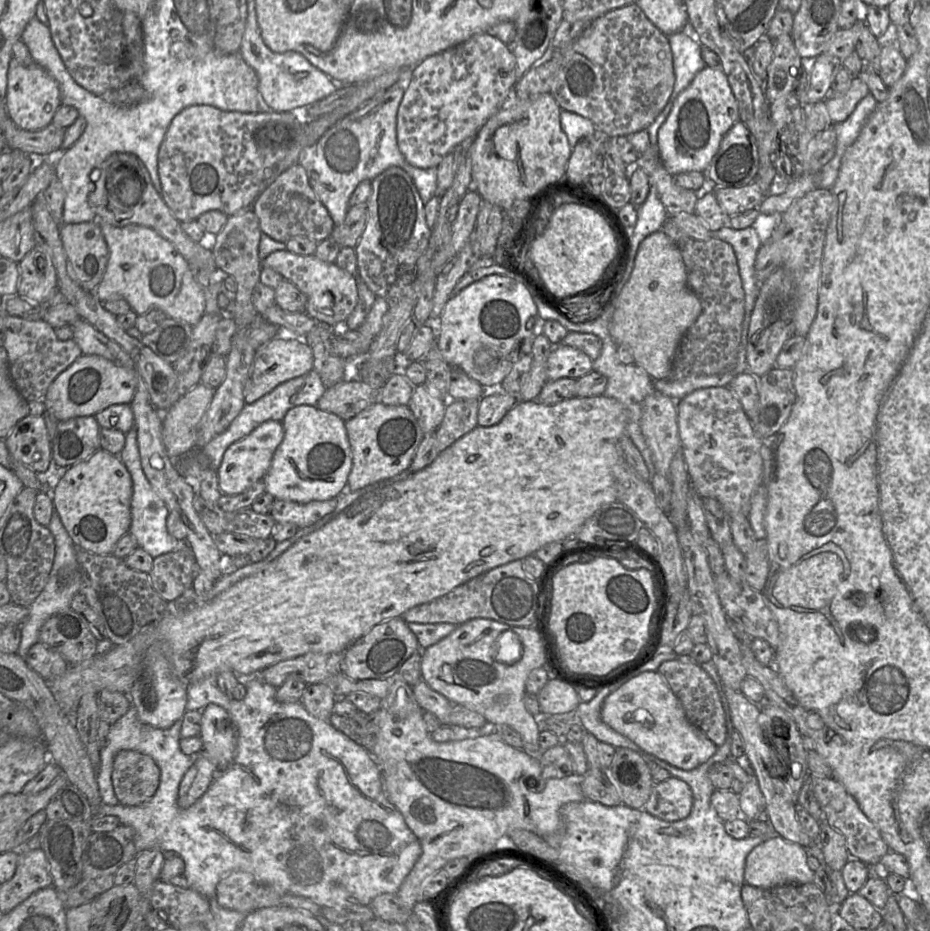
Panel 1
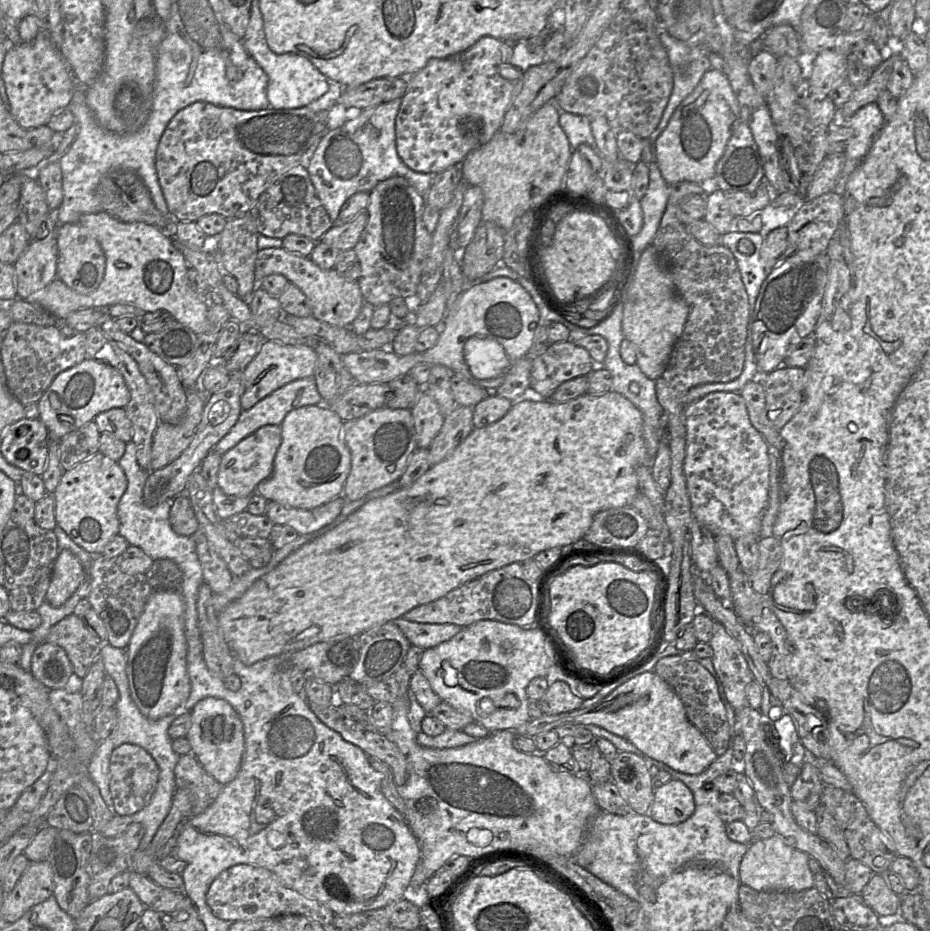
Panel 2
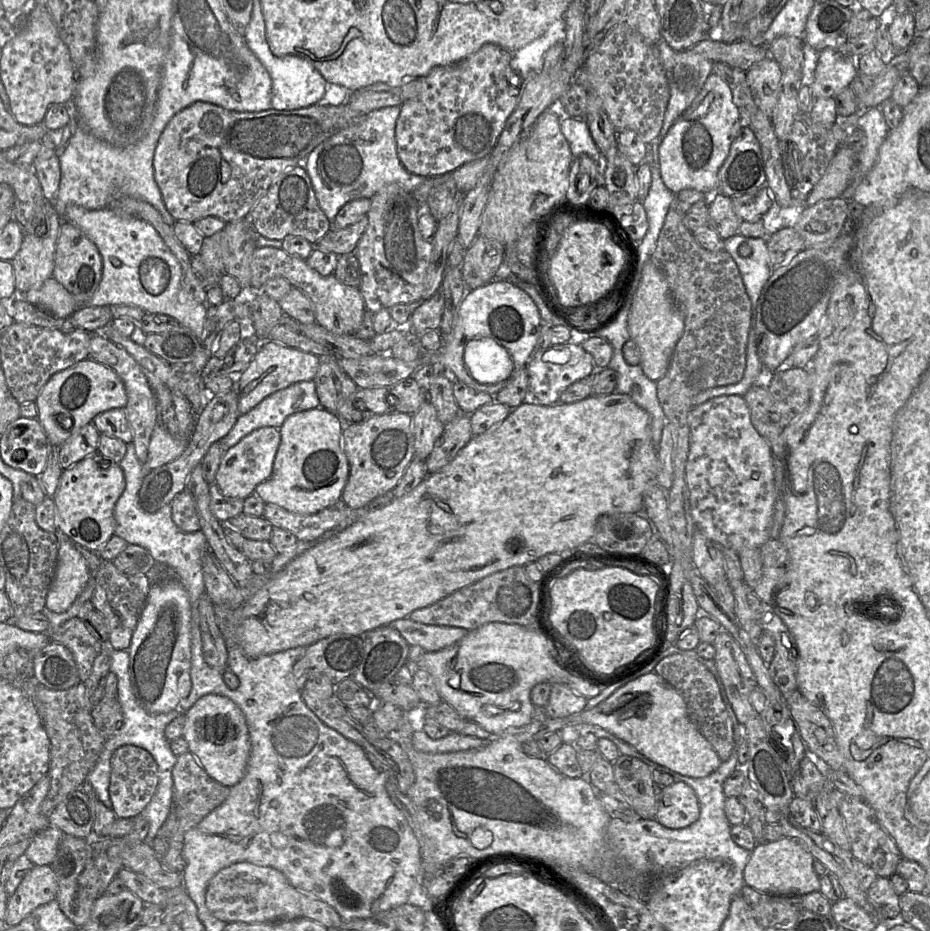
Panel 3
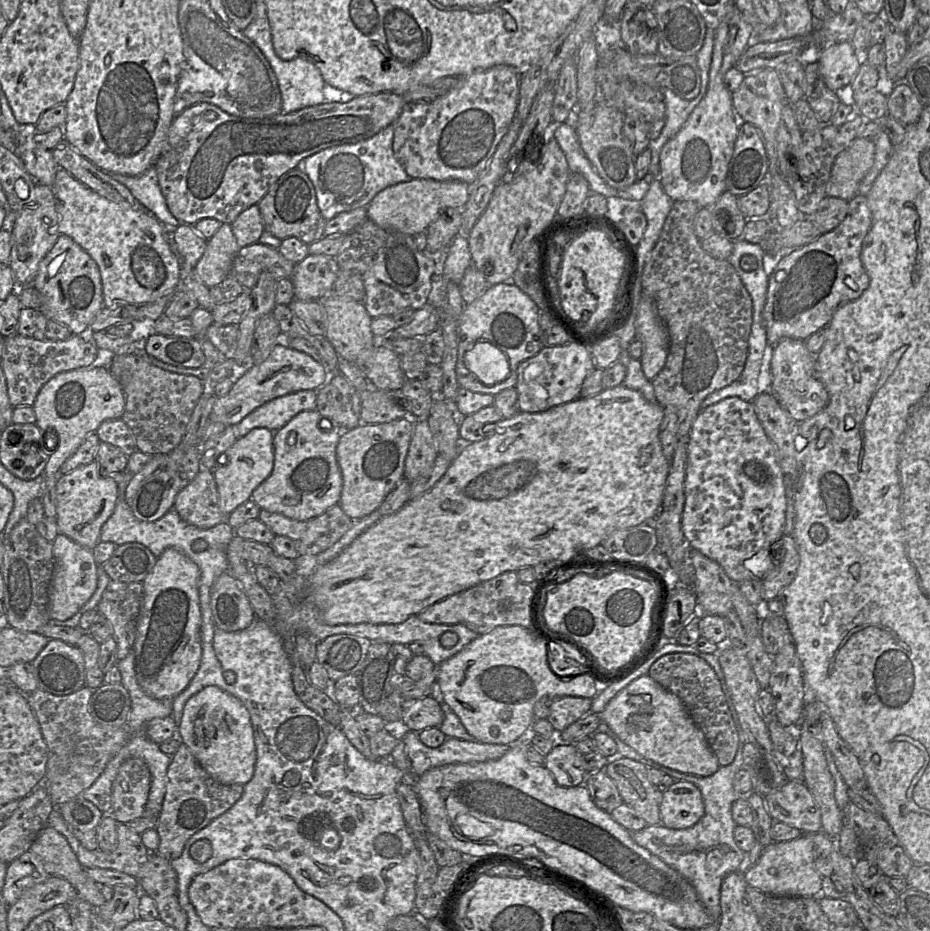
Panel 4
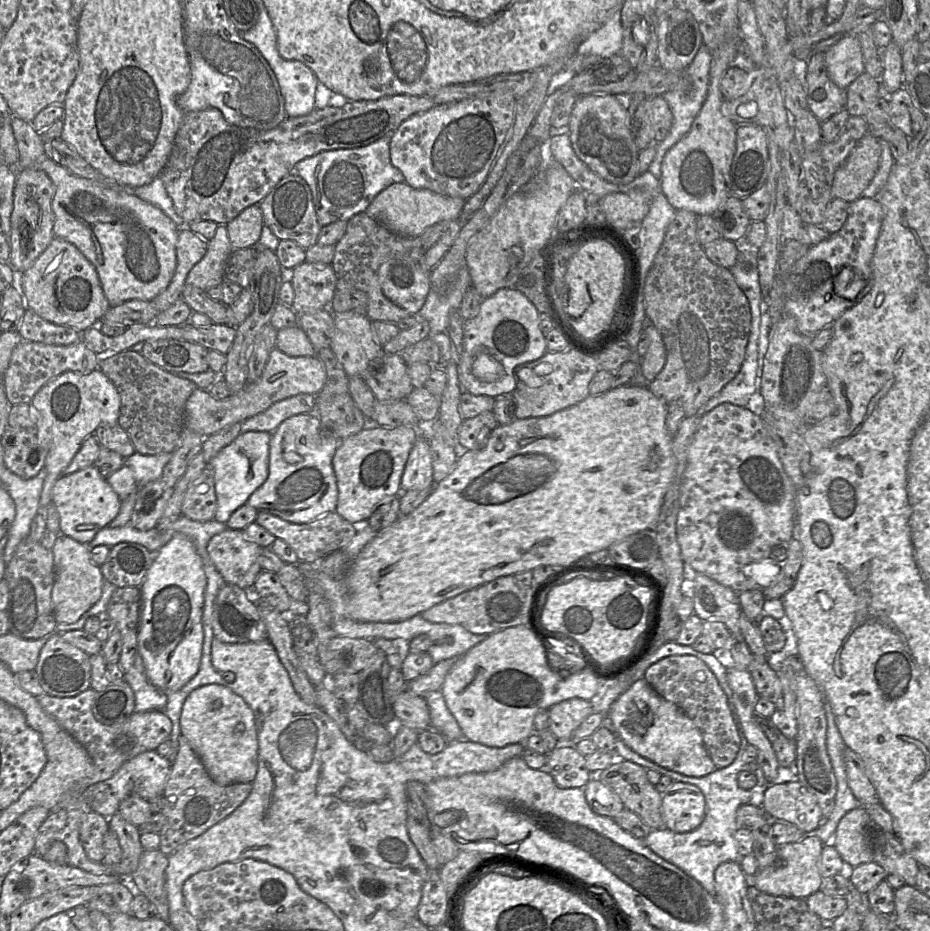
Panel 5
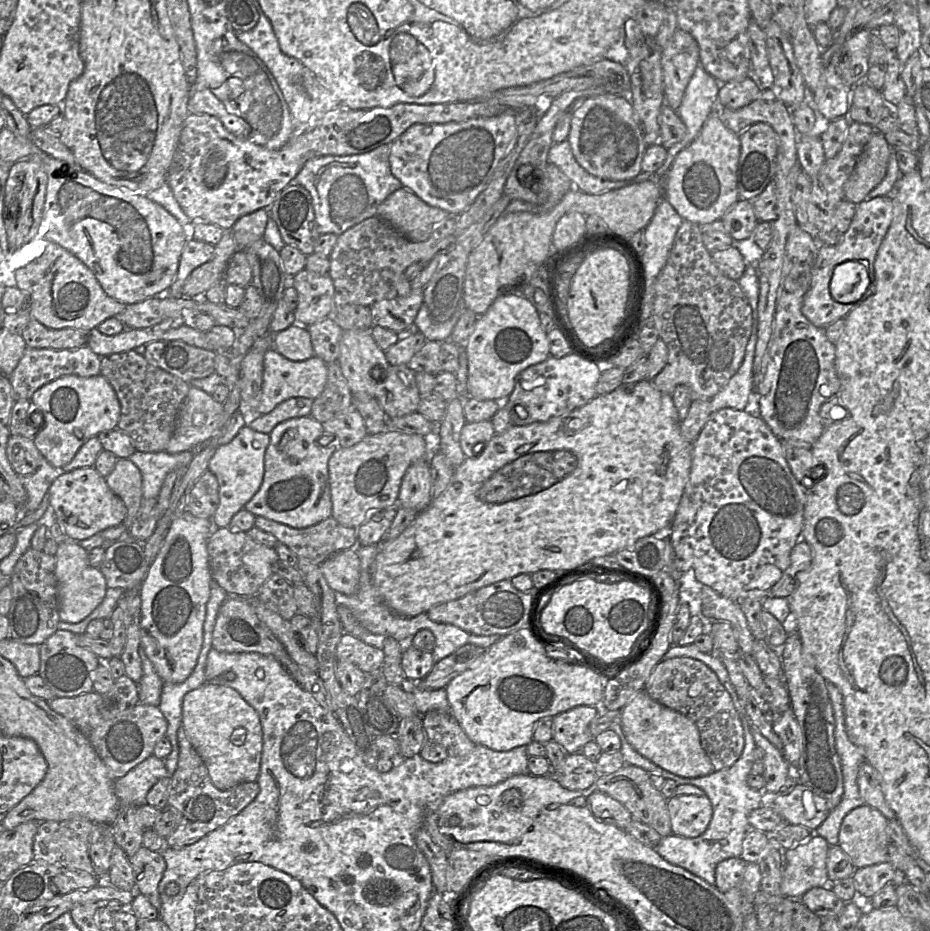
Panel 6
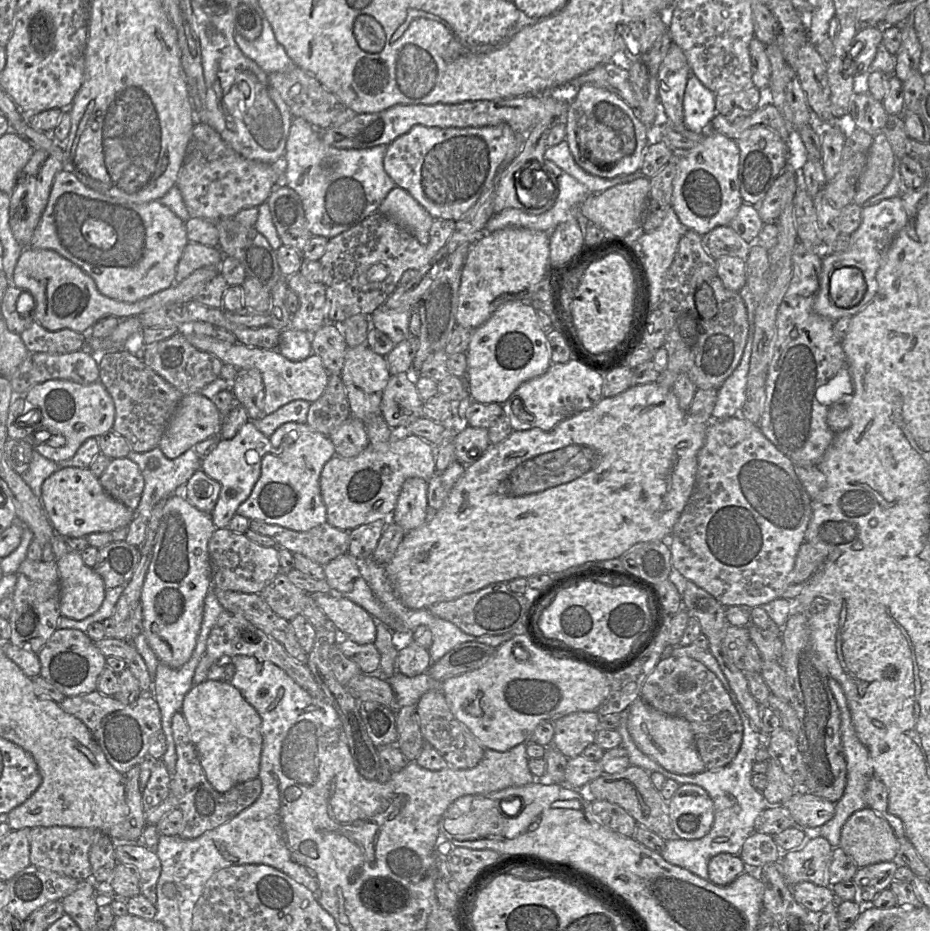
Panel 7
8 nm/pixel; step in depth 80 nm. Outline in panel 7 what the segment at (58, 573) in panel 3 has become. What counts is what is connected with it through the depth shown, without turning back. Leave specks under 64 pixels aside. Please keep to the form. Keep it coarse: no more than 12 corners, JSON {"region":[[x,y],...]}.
{"region":[[69,550],[56,563],[61,615],[83,620],[106,594],[102,577]]}

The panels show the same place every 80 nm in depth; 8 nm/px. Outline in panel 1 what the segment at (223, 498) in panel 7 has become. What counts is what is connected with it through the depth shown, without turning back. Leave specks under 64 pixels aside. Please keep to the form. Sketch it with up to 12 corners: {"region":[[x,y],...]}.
{"region":[[268,420],[232,443],[216,469],[221,494],[269,471],[283,439]]}

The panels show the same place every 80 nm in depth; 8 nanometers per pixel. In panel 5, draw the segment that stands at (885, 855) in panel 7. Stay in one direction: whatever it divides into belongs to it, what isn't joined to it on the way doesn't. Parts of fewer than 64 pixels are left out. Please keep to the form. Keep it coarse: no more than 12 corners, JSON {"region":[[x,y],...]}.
{"region":[[863,806],[840,820],[830,843],[847,868],[874,860]]}

